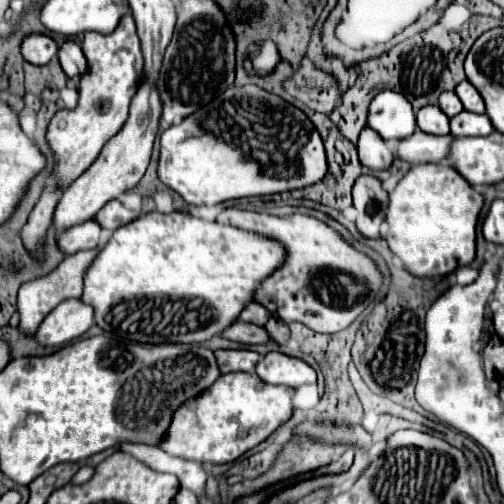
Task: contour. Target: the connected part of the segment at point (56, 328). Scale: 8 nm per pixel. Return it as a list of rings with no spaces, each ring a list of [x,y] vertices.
[[[82,299],[62,301],[38,327],[38,341],[44,345],[64,345],[86,333],[94,323],[94,309]]]

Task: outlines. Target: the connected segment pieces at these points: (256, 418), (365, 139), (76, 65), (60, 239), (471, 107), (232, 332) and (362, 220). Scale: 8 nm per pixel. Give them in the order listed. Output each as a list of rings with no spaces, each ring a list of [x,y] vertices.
[[[228,373],[228,375],[220,375],[218,381],[214,381],[214,385],[210,389],[206,389],[206,393],[200,393],[200,397],[194,397],[194,401],[186,401],[186,405],[182,405],[182,409],[178,409],[178,413],[174,413],[174,421],[170,423],[170,433],[166,433],[166,441],[162,441],[160,447],[162,451],[174,455],[174,457],[182,457],[182,459],[190,459],[190,461],[212,461],[212,463],[230,463],[236,461],[240,455],[244,455],[248,449],[256,447],[258,443],[262,443],[264,439],[268,439],[280,425],[284,425],[290,417],[292,417],[292,397],[294,397],[294,389],[286,387],[286,385],[270,385],[264,383],[256,373]]]
[[[368,125],[362,129],[356,147],[362,165],[370,169],[386,169],[394,159],[388,143],[382,137],[378,137],[378,133],[374,133],[374,129],[370,129]]]
[[[72,39],[64,41],[58,49],[58,59],[60,59],[60,65],[64,69],[64,73],[68,77],[78,77],[80,73],[86,73],[88,71],[88,65],[86,65],[86,57],[80,49],[80,45]]]
[[[86,221],[74,229],[64,229],[56,235],[58,249],[64,255],[74,255],[84,249],[96,249],[100,243],[100,225],[96,221]]]
[[[462,81],[458,87],[456,87],[456,95],[460,97],[462,105],[466,111],[472,111],[472,113],[484,113],[484,101],[480,97],[480,93],[476,91],[476,87],[470,83],[470,81]]]
[[[236,321],[232,327],[228,327],[222,337],[230,339],[230,341],[238,341],[238,343],[268,343],[270,341],[270,333],[264,327],[252,325],[252,323],[244,323],[244,321]]]
[[[362,175],[352,189],[354,207],[358,209],[356,227],[364,237],[376,239],[380,235],[380,225],[386,219],[388,209],[388,191],[382,187],[382,181],[372,175]]]

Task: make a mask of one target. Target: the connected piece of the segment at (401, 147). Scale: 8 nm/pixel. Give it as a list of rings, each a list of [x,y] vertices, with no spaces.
[[[416,131],[412,137],[396,143],[396,153],[400,159],[418,165],[418,163],[446,163],[446,149],[450,149],[452,135],[428,135]]]

